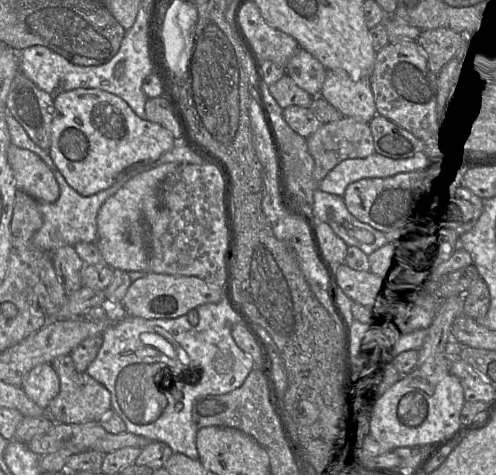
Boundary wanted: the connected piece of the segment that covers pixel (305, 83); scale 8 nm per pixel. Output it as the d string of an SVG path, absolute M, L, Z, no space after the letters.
M300 48L285 66L285 73L312 97L320 96L327 69L309 52Z

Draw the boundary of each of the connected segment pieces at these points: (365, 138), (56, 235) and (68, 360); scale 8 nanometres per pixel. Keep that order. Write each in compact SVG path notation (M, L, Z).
M353 117L322 124L306 138L307 147L314 160L313 177L319 183L340 162L346 159L365 158L375 152L373 136L369 123Z
M57 167L50 169L59 185L60 195L57 201L45 203L38 201L38 207L42 214L42 227L34 234L33 246L44 252L52 252L56 248L70 245L73 246L79 242L94 243L97 238L97 214L103 203L113 194L115 194L127 180L118 180L112 186L104 189L92 196L82 196L74 190L65 180L64 176Z
M62 355L51 362L51 366L60 379L60 391L50 401L48 411L55 423L83 424L97 422L103 419L112 409L110 392L87 374L78 372L71 355Z

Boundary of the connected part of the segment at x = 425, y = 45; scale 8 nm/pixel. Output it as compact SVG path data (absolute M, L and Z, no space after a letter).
M450 28L421 31L417 44L427 58L428 69L437 75L461 42L461 33Z

